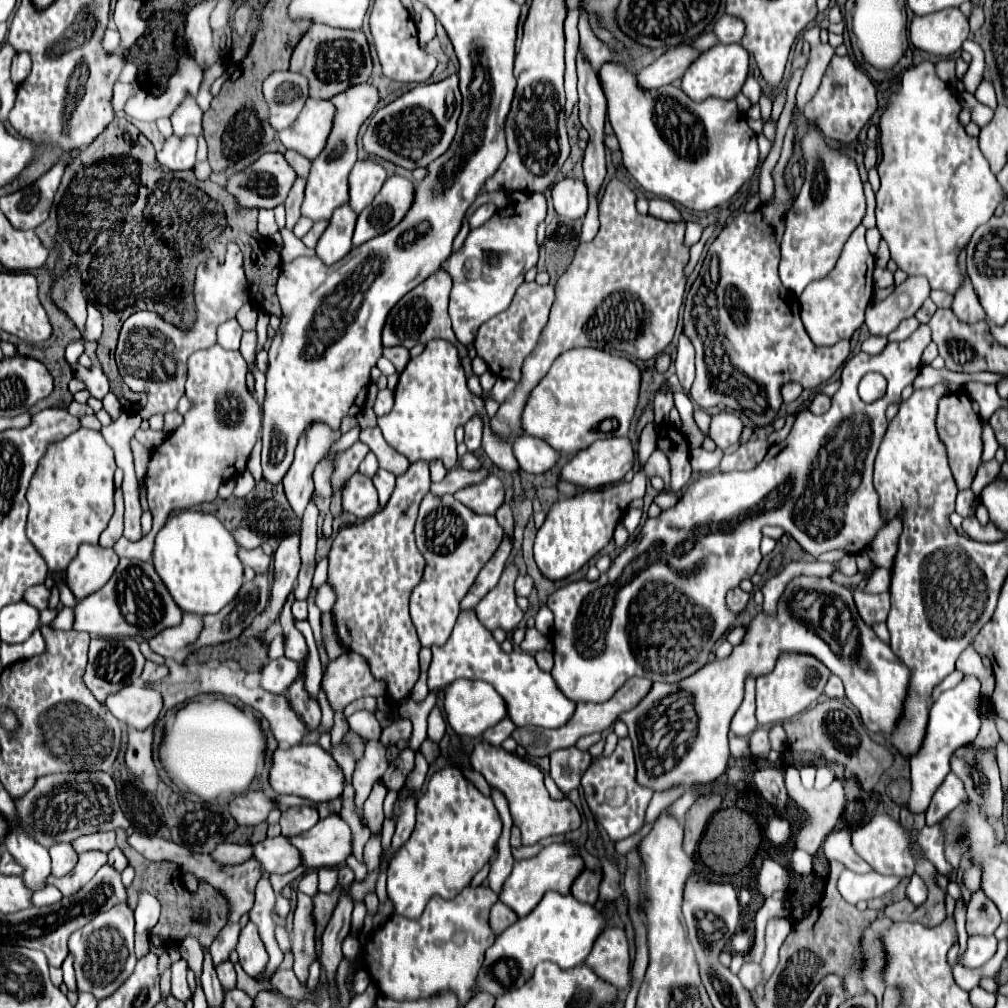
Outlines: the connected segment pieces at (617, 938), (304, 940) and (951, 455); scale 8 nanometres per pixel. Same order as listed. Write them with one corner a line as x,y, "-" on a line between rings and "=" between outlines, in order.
606,927
602,935
598,937
598,943
594,945
592,953
588,955
586,963
606,981
616,985
618,989
630,987
632,975
630,975
630,949
624,929
=
298,893
294,929
292,929
292,953
294,953
294,963
300,963
302,985
306,985
306,979
308,979
308,967
316,961
314,925
310,921
310,911
312,911
312,897
=
958,391
958,393
948,393
938,401
936,429
938,429
940,441
946,445
948,463
958,489
968,489
982,461
982,421
980,421
980,415
974,411
972,403
962,399
970,399
970,397
964,391

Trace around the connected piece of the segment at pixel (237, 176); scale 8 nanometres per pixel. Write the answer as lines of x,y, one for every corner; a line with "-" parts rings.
264,153
252,167
244,169
242,173
234,173
226,185
226,191
230,191
242,207
274,209
286,201
294,179
296,171
290,167
290,163
284,159
282,153

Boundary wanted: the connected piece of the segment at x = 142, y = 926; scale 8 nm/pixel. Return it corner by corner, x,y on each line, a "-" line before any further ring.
138,891
138,905
134,910
135,919
135,945
134,951
136,957
144,957
150,949
148,949
148,935
152,931
152,927
158,923
158,915
160,915
160,903
158,899
148,893
148,891

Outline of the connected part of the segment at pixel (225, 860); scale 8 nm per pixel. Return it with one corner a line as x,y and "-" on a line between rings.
222,843
222,845
218,845
218,849
214,849
214,855
212,857
218,863
222,863
222,865
242,863
242,861
246,861
246,859
252,857
252,843
244,843
244,845

